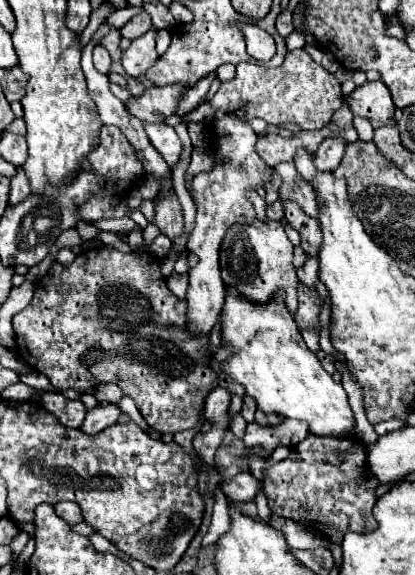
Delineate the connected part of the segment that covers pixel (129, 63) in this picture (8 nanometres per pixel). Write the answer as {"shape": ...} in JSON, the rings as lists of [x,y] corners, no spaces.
{"shape":[[[149,30],[141,38],[133,40],[131,46],[123,52],[123,68],[129,76],[143,76],[155,62],[159,54],[155,52],[155,30]]]}

